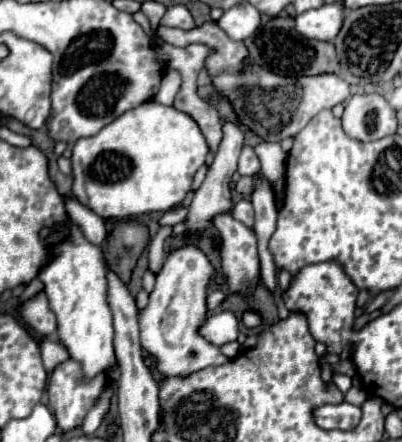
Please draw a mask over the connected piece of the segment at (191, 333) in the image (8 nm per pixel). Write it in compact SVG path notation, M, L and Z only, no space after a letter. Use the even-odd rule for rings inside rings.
M186 242L166 256L162 270L156 274L156 284L154 290L150 292L148 306L138 312L140 344L142 344L142 330L152 332L154 344L166 350L166 354L158 356L158 360L164 362L166 368L178 376L188 376L206 366L218 366L228 360L218 346L210 344L200 334L200 328L206 322L208 314L206 290L214 274L216 268L202 252L202 248L192 242Z

